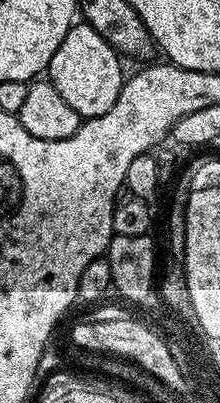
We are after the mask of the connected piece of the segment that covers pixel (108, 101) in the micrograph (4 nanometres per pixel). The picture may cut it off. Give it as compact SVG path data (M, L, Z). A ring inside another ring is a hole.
M77 22L71 30L67 30L67 38L59 42L59 50L55 50L55 58L51 58L47 69L47 79L55 86L55 90L59 90L59 95L65 99L67 106L71 106L71 110L75 110L82 118L98 116L107 114L107 110L111 110L119 98L123 83L121 63L123 60L119 53L90 24Z

